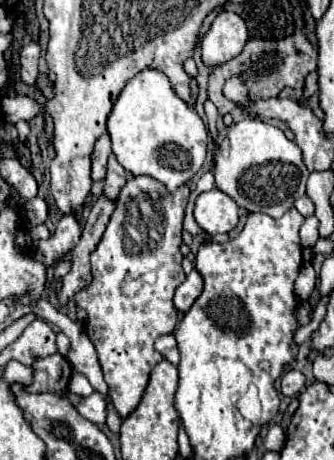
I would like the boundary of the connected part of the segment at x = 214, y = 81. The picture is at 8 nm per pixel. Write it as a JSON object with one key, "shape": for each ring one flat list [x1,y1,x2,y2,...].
{"shape":[[292,33,284,39,260,39,260,37,252,37,246,41,244,51,230,59,224,65,218,65,212,69,210,79,208,79,208,99,218,107,218,121,216,121,216,129,222,131,224,123,222,117,226,113,232,111,232,101,228,101,222,93,224,83,234,77,234,75,242,75,244,83,248,87,248,97,258,101,258,99,270,99,270,97,278,97,278,93,284,87,292,87,292,89,300,89,304,85,304,79,310,71,316,69,316,61,318,53,312,47,312,43,302,35,302,33]]}

